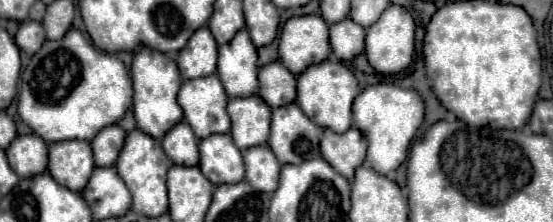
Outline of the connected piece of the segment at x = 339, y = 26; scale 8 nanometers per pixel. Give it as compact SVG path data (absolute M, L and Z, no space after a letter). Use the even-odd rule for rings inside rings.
M343 19L329 27L331 49L339 61L353 61L353 57L365 51L365 29L353 19Z

